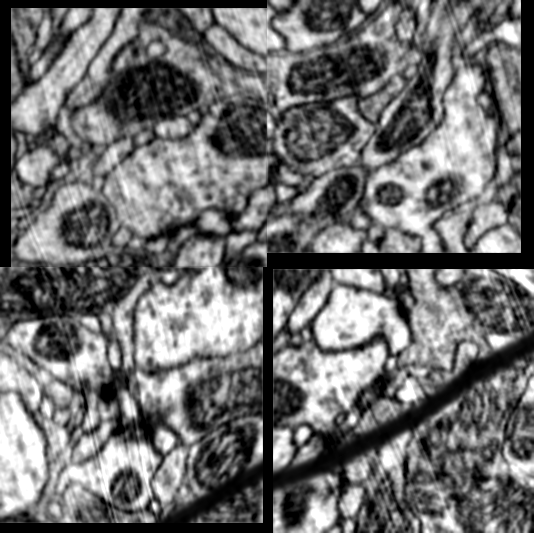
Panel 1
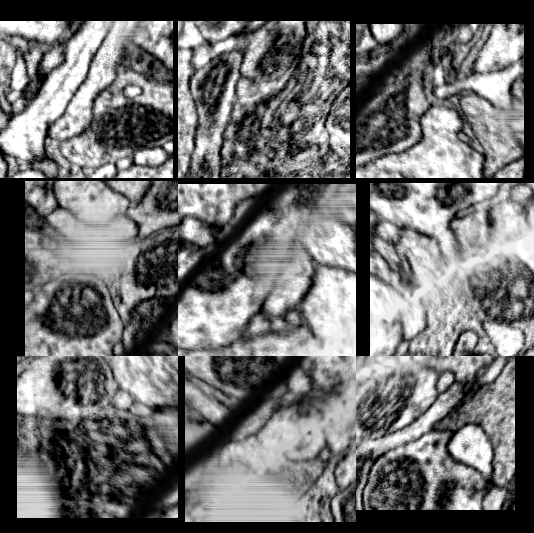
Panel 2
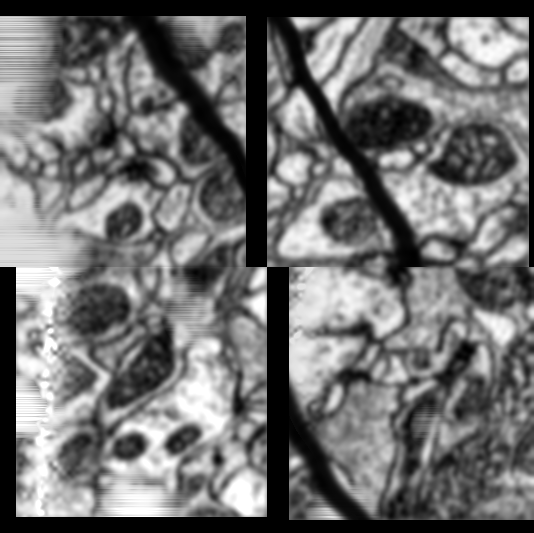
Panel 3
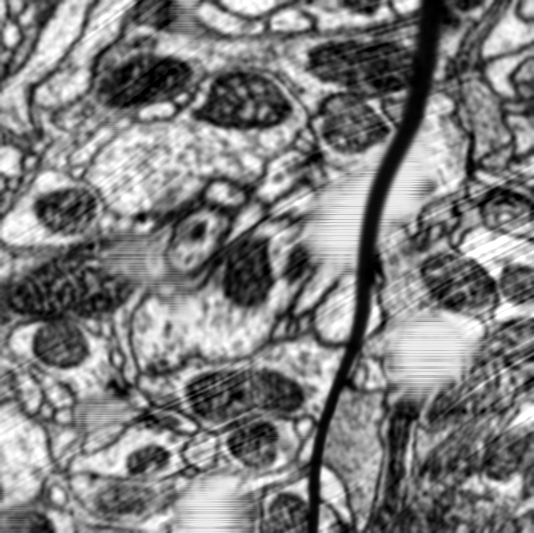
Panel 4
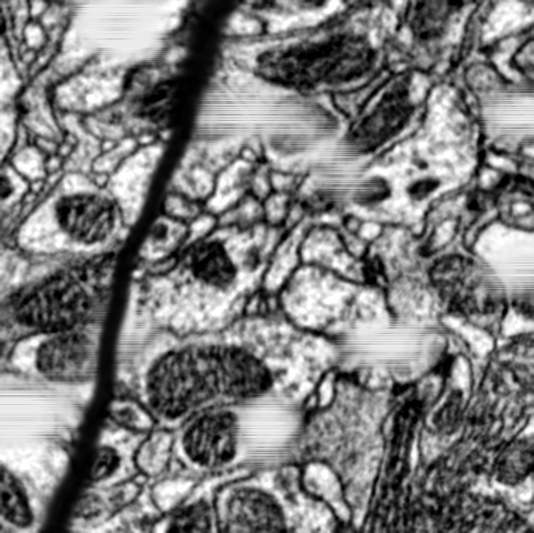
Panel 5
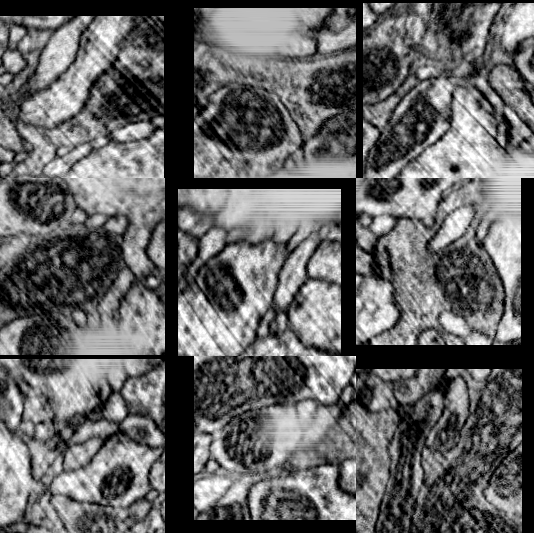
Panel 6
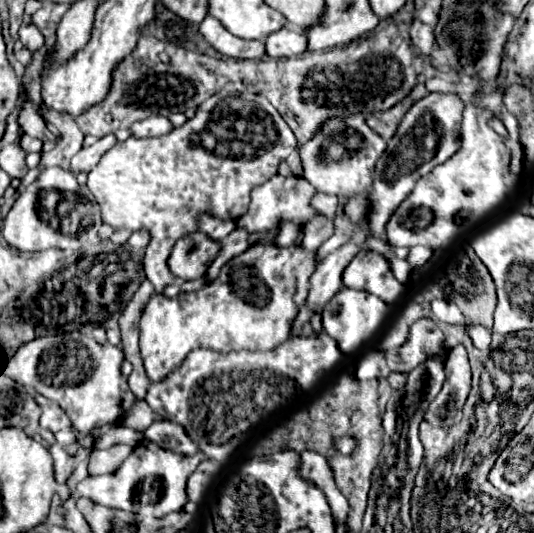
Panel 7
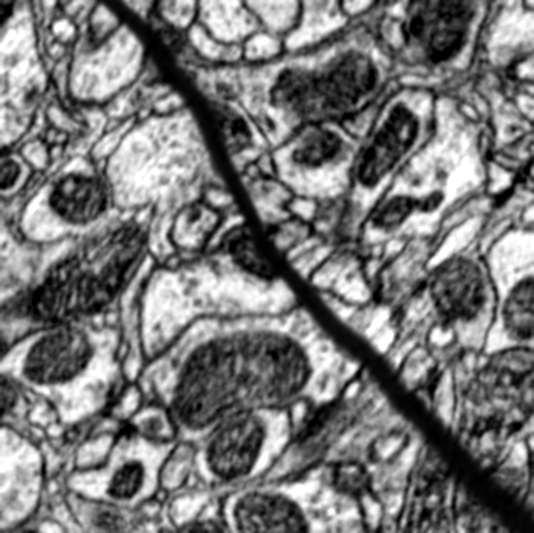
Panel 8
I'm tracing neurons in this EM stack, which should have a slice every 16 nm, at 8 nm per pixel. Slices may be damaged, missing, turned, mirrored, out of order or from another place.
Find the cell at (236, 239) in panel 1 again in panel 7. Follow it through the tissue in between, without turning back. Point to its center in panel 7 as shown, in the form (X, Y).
(236, 244)

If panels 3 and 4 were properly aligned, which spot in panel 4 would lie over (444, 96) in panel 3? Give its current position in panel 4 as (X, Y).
(200, 47)

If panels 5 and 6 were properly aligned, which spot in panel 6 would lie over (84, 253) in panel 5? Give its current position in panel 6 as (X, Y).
(41, 234)

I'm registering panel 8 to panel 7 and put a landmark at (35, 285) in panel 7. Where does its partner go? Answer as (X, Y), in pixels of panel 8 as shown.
(40, 277)

